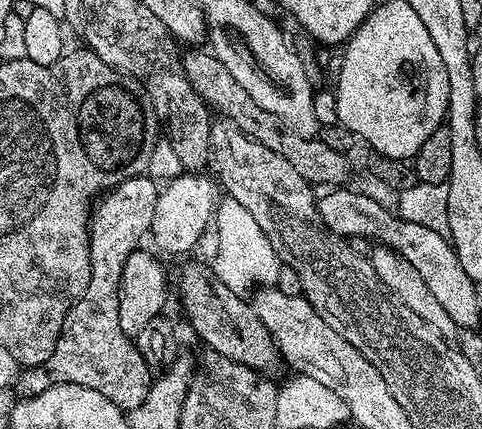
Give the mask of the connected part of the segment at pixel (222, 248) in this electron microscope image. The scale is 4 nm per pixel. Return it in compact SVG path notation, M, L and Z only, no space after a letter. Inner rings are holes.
M228 197L222 198L215 212L215 231L217 227L217 260L212 260L211 266L223 281L228 283L249 283L253 289L260 288L259 279L271 279L276 284L279 269L283 266L278 259L275 249L271 249L271 241L267 241L267 233L259 229L255 217L239 205L239 201Z

